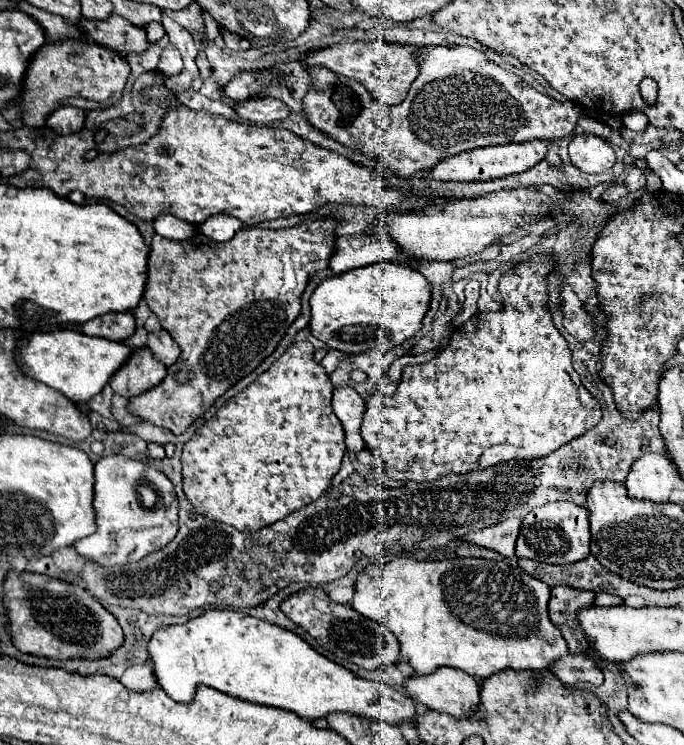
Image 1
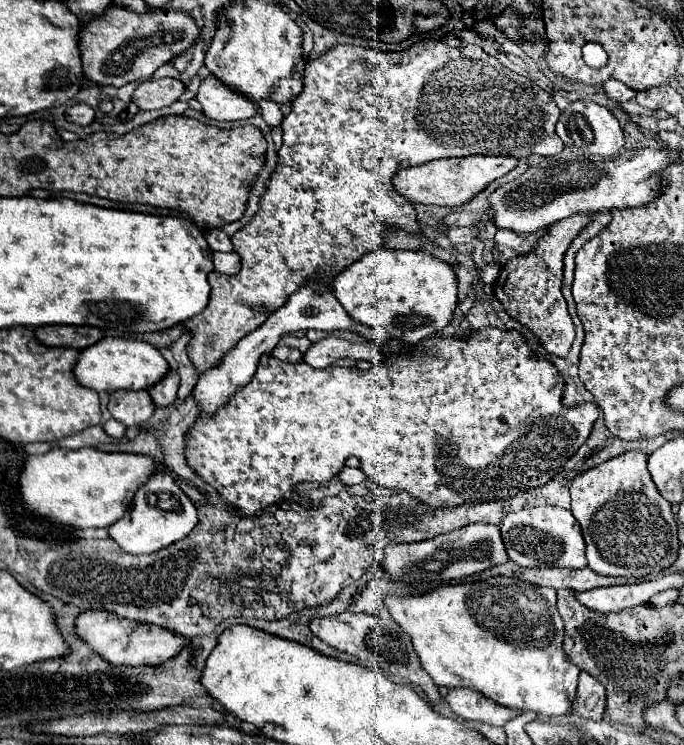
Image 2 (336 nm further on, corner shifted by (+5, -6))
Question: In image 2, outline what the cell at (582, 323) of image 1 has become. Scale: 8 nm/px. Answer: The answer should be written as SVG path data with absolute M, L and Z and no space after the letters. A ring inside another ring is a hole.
M566 217L566 221L558 221L552 225L544 237L538 239L536 247L528 255L514 257L502 266L498 281L494 283L494 295L502 303L504 311L526 325L542 343L542 347L556 357L566 357L572 343L574 343L574 323L568 315L566 301L562 297L562 267L564 267L564 253L574 241L574 237L592 221L592 217Z

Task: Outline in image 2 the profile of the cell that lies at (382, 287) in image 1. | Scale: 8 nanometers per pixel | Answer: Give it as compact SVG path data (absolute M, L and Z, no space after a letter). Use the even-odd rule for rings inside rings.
M370 251L346 267L332 285L352 319L368 327L384 327L392 339L408 345L440 333L458 305L458 279L452 265L424 251Z

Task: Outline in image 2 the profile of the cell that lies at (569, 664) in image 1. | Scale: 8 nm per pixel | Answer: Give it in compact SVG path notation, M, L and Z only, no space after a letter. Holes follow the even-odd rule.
M582 671L578 681L578 701L574 703L574 715L600 721L604 715L604 705L606 705L604 687L592 675Z

